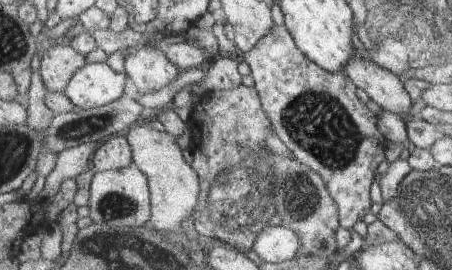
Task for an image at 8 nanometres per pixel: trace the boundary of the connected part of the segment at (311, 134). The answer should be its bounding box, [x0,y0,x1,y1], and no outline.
[244,26,387,230]

